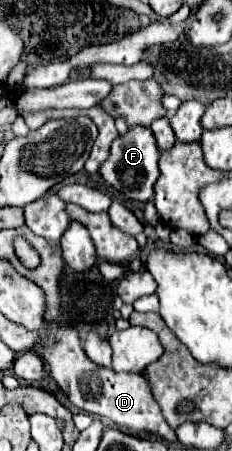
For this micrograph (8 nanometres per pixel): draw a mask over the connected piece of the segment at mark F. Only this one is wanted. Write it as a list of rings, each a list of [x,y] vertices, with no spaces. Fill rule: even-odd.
[[[129,127],[129,131],[125,135],[119,135],[109,149],[109,157],[101,163],[99,167],[99,175],[117,191],[125,193],[129,199],[147,203],[153,197],[153,185],[159,177],[159,169],[157,169],[157,159],[159,159],[159,147],[157,141],[151,133],[149,127]]]

